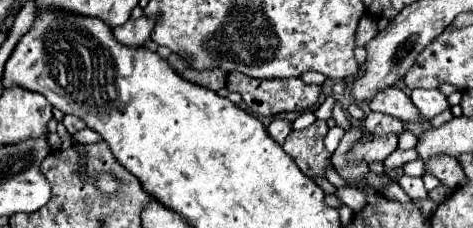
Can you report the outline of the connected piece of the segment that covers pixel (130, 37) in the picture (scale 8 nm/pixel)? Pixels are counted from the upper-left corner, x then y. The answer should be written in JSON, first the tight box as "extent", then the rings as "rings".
{"extent":[113,16,151,48],"rings":[[[141,16],[139,20],[129,20],[127,24],[113,28],[113,36],[121,42],[127,44],[129,48],[139,48],[145,46],[145,42],[151,36],[151,20],[147,20],[147,16]]]}

